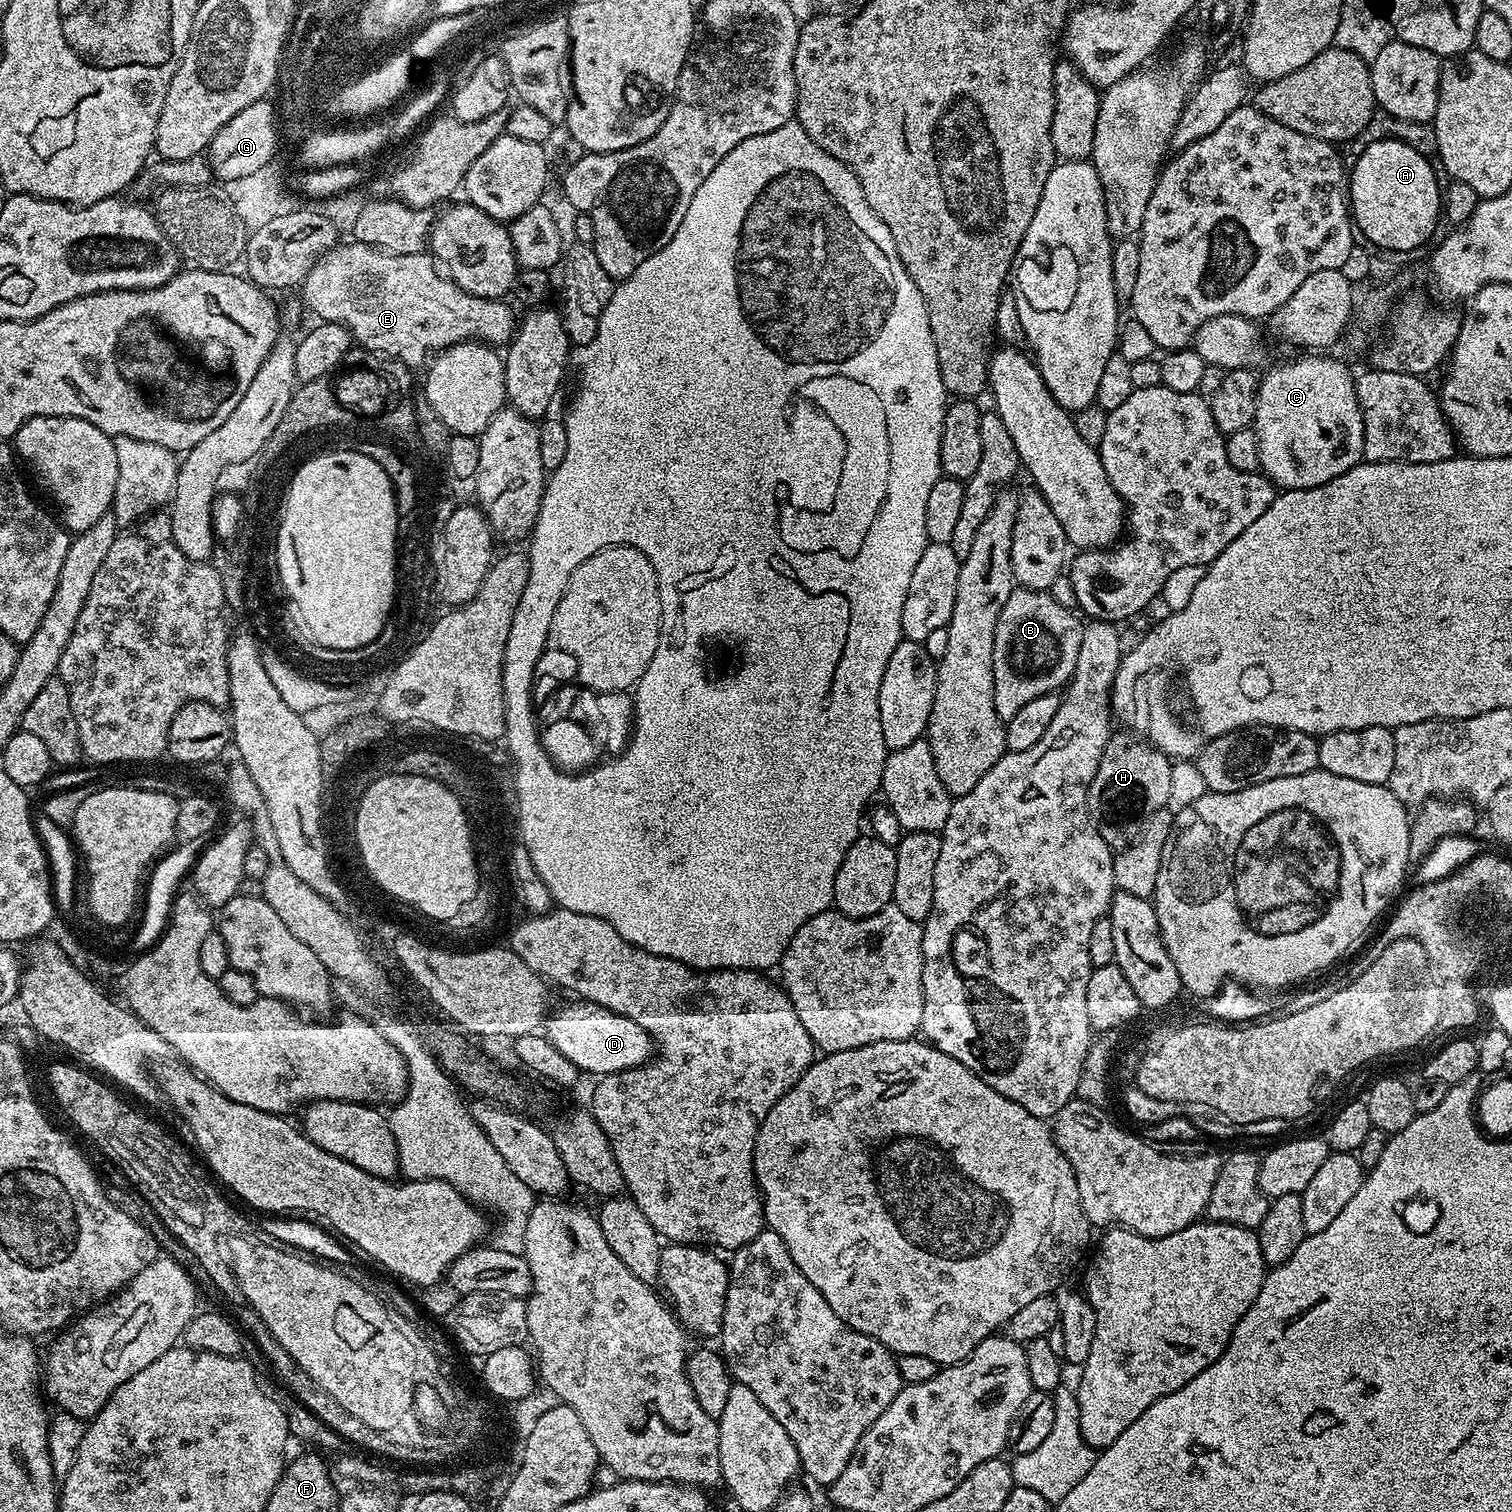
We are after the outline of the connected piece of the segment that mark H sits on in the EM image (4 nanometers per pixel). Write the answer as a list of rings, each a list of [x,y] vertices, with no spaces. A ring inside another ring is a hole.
[[[1119,734],[1113,735],[1102,750],[1098,774],[1088,787],[1088,813],[1096,823],[1098,834],[1113,850],[1129,848],[1144,833],[1145,818],[1167,806],[1170,797],[1173,761],[1151,744],[1135,744]]]

